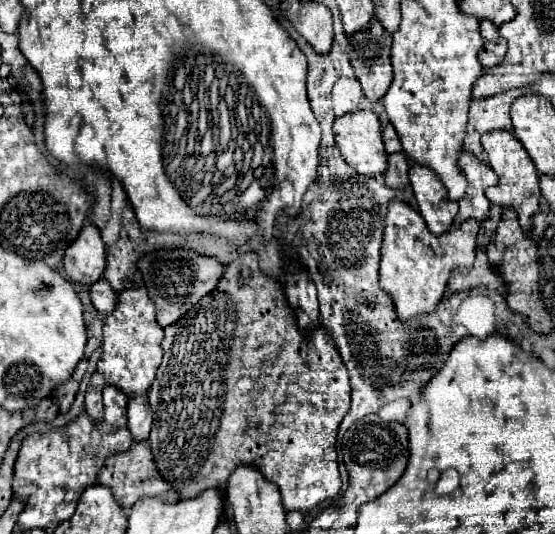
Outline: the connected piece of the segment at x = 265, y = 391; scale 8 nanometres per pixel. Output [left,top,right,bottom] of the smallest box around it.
[148,254,350,512]

